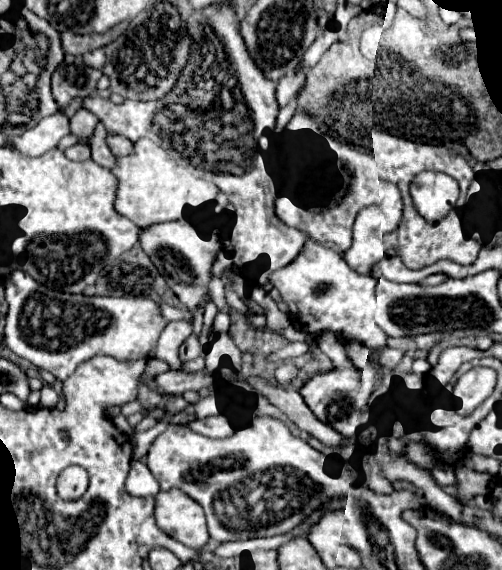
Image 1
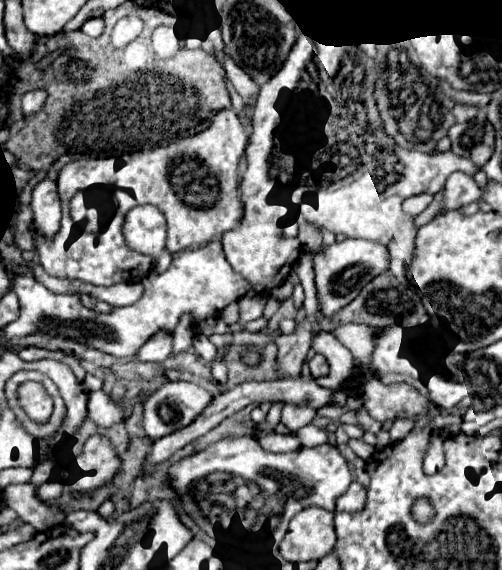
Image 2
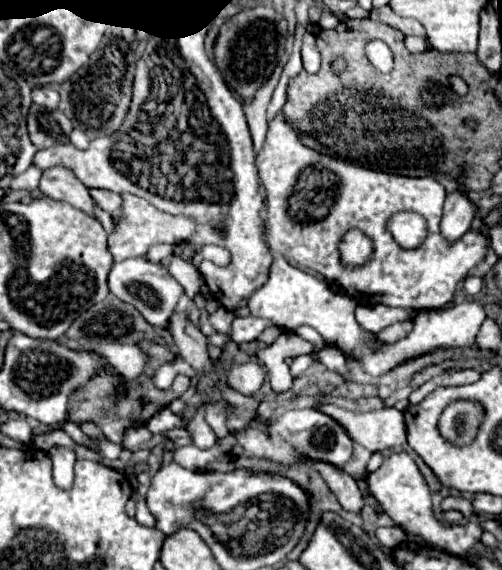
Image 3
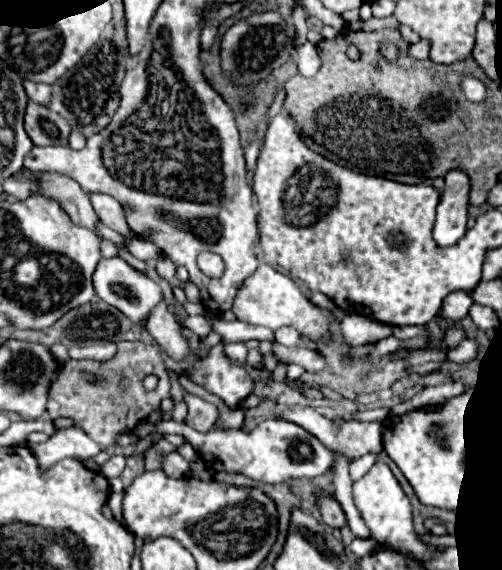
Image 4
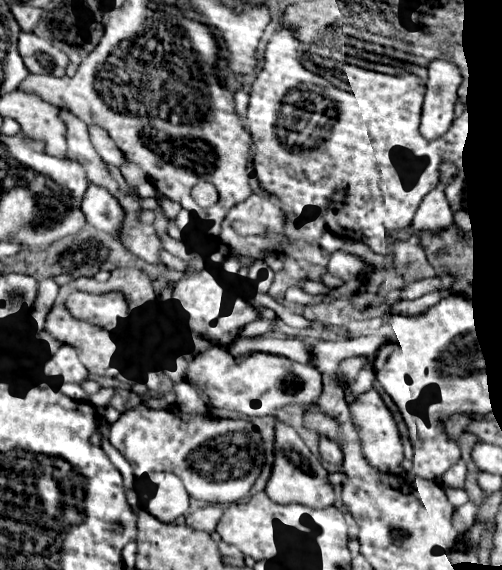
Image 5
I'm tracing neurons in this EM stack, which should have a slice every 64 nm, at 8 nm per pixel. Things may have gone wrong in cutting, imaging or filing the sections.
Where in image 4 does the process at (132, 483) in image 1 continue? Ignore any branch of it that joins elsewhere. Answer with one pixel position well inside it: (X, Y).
(115, 502)

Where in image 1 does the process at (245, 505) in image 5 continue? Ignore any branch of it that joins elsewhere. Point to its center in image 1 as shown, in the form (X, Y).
(298, 562)

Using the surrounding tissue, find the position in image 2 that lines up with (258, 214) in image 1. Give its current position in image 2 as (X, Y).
(264, 223)

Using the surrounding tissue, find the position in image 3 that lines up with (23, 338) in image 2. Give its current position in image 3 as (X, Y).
(475, 361)

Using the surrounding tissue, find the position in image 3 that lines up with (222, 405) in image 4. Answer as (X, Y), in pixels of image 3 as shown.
(239, 401)

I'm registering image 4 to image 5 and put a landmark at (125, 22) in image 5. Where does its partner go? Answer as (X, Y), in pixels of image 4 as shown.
(133, 94)

